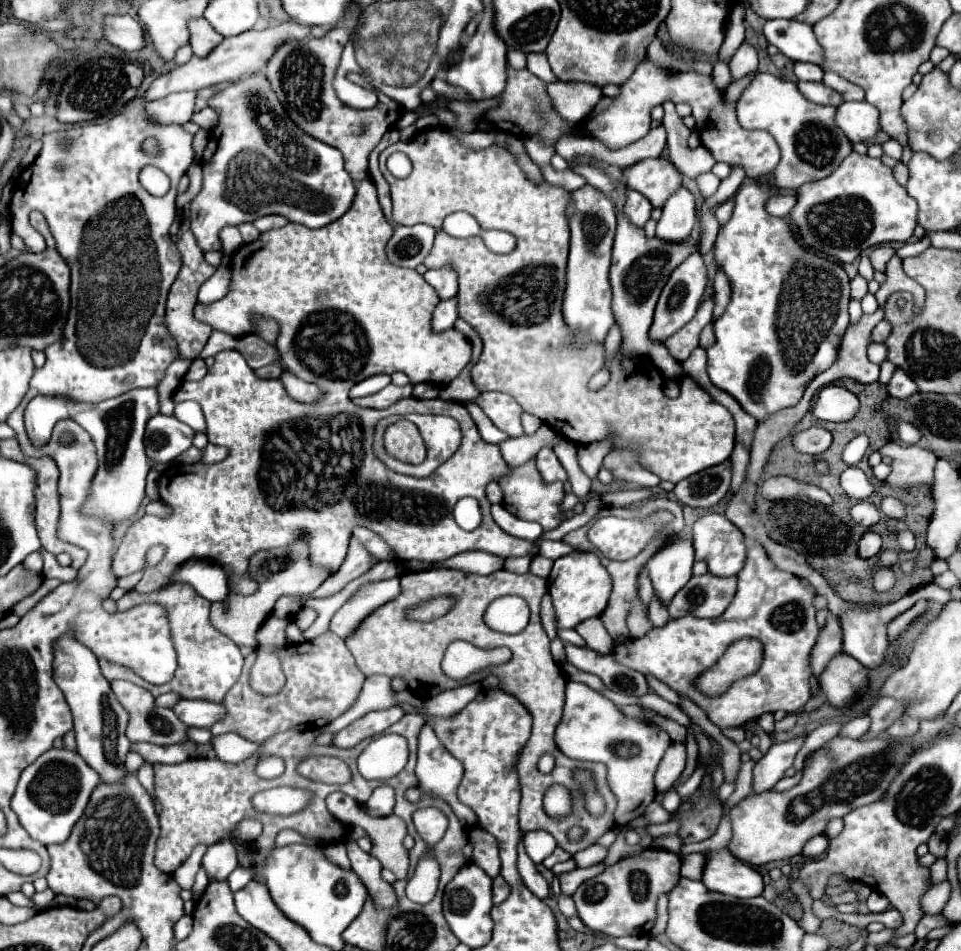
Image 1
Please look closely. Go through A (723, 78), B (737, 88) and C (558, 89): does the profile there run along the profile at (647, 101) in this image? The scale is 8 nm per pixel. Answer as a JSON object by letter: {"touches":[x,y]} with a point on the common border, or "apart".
{"A":{"touches":[714,84]},"B":{"touches":[726,101]},"C":{"touches":[591,110]}}

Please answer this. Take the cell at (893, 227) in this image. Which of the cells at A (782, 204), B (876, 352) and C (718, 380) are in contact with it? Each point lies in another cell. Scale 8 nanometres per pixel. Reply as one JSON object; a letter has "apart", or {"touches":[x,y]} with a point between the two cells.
{"A":{"touches":[794,205]},"B":"apart","C":{"touches":[807,247]}}

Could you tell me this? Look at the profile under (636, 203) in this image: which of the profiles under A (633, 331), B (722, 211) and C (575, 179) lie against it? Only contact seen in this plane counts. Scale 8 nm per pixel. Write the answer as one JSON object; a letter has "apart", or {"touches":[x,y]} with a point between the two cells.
{"A":{"touches":[625,216]},"B":"apart","C":"apart"}

